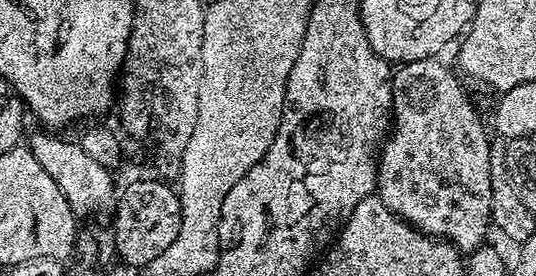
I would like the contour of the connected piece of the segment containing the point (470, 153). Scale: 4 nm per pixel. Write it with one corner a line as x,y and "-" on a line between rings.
439,58
418,60
394,69
391,78
393,127
379,154
377,195
389,210
420,232
447,241
460,253
470,254
473,249
484,247
487,228
492,227
493,190
489,166
492,137
484,117
483,120
479,117
478,110
467,97
462,82
441,61

